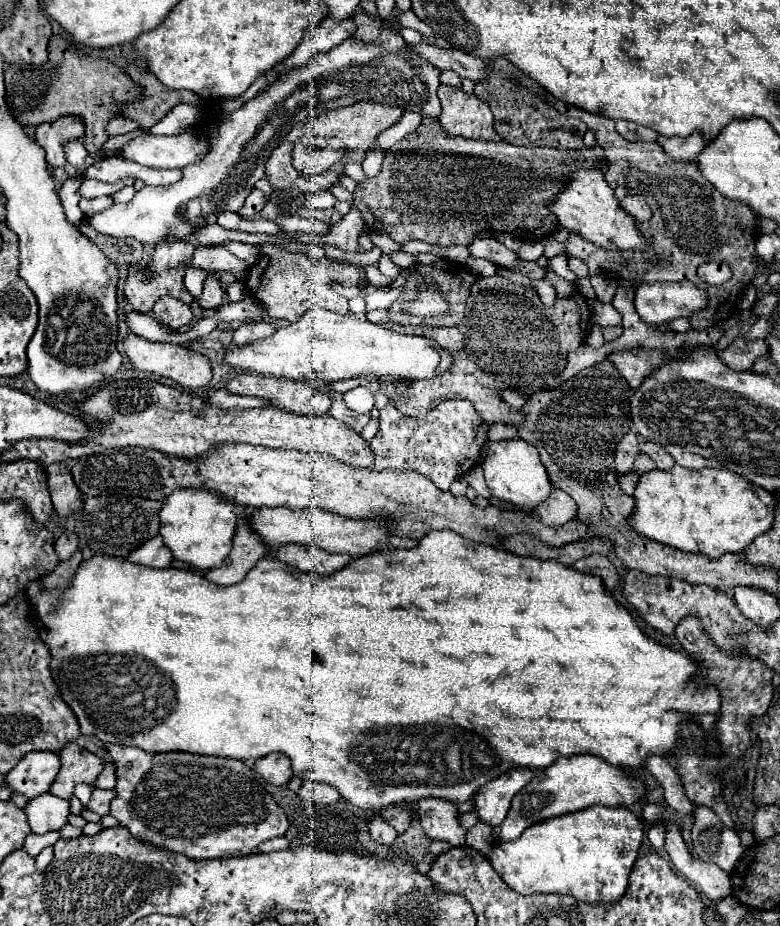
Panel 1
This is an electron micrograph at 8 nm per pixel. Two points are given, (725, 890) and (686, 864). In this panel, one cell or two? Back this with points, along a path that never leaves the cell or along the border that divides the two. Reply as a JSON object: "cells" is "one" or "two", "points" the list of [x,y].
{"cells":"one","points":[[723,886]]}

